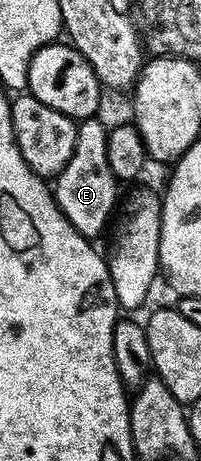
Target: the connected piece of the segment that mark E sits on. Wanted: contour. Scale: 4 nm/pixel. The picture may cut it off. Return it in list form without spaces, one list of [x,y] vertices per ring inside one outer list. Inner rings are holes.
[[[91,118],[78,124],[76,134],[76,150],[72,150],[72,158],[68,158],[68,166],[58,173],[52,184],[54,200],[59,210],[72,222],[72,226],[81,236],[95,238],[106,228],[114,207],[119,207],[118,188],[120,181],[112,174],[106,165],[106,134],[107,125],[101,124],[101,119]]]

